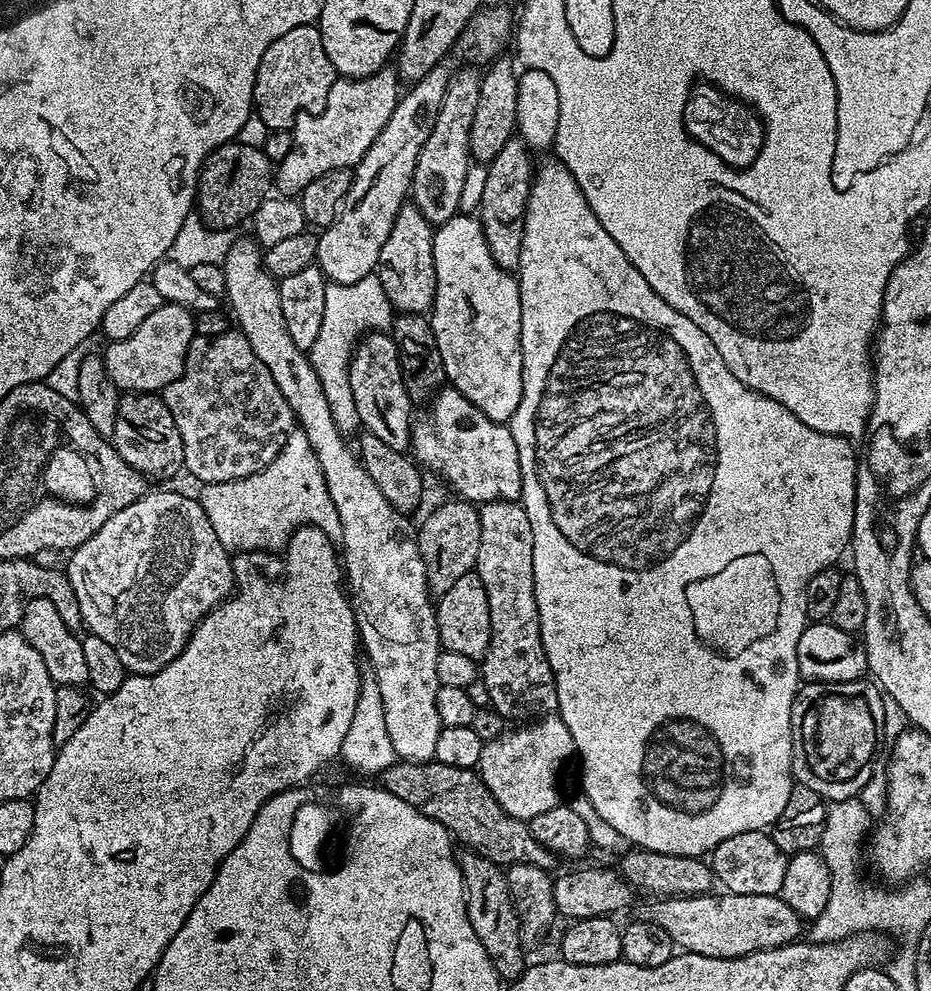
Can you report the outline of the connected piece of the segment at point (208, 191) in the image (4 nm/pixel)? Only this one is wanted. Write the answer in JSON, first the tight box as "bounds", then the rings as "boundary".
{"bounds":[196,142,274,229],"boundary":[[[229,142],[215,148],[204,167],[200,170],[200,179],[196,182],[196,203],[198,215],[207,225],[215,229],[235,229],[235,224],[247,221],[258,210],[263,200],[267,200],[274,188],[274,164],[266,158],[263,148],[246,146],[237,142]]]}

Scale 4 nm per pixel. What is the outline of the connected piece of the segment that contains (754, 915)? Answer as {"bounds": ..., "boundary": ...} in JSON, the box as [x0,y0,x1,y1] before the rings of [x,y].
{"bounds":[653,892,804,960],"boundary":[[[725,892],[704,893],[701,896],[663,897],[668,904],[668,924],[656,920],[653,927],[670,936],[683,951],[729,960],[760,949],[780,948],[799,939],[804,922],[796,911],[774,895],[734,895]]]}

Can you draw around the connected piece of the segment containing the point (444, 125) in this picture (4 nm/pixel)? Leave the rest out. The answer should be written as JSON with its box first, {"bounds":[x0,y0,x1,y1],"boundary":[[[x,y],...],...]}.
{"bounds":[410,68,480,226],"boundary":[[[468,68],[451,73],[444,101],[430,130],[430,138],[426,138],[416,159],[410,200],[418,210],[422,210],[424,217],[433,226],[445,224],[461,211],[460,195],[464,192],[470,165],[470,126],[478,110],[479,89],[480,76],[477,73],[472,73]]]}

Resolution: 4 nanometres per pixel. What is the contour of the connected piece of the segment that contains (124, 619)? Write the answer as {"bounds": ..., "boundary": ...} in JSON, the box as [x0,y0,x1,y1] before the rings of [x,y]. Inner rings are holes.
{"bounds":[66,491,234,676],"boundary":[[[149,491],[126,510],[118,510],[90,539],[71,549],[68,558],[66,575],[87,631],[110,642],[124,669],[141,676],[161,672],[183,650],[201,618],[234,591],[229,549],[218,542],[199,499],[180,492]]]}

